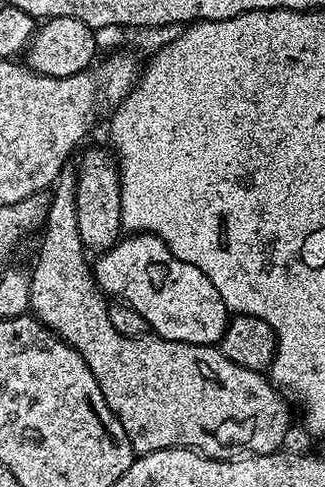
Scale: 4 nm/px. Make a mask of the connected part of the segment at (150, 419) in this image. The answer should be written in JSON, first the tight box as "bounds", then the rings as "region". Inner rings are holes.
{"bounds":[27,162,292,460],"region":[[[69,162],[65,166],[61,166],[61,174],[57,174],[54,185],[49,192],[47,219],[41,228],[43,241],[39,244],[39,257],[36,258],[31,272],[29,271],[29,279],[27,281],[29,298],[31,299],[29,308],[35,319],[40,320],[49,331],[56,332],[64,342],[77,349],[81,354],[81,358],[85,358],[93,378],[97,378],[97,386],[101,386],[101,394],[105,398],[109,410],[113,410],[113,414],[119,419],[121,426],[125,426],[125,434],[129,438],[135,453],[156,452],[166,448],[190,448],[192,452],[200,452],[201,455],[211,456],[215,460],[234,460],[245,456],[264,456],[270,452],[280,451],[284,447],[283,439],[286,438],[287,431],[291,428],[292,405],[289,403],[288,397],[280,389],[276,388],[264,373],[245,370],[245,366],[237,366],[233,362],[229,362],[229,358],[225,358],[225,354],[221,354],[218,347],[209,344],[177,342],[176,340],[166,340],[163,336],[154,334],[129,338],[125,334],[120,334],[114,328],[113,322],[109,322],[109,314],[107,313],[108,301],[105,299],[104,293],[99,290],[99,283],[95,280],[95,274],[89,260],[87,264],[89,256],[81,242],[81,230],[77,230],[77,196],[75,187],[77,186],[78,177],[79,169],[74,163]]]}

